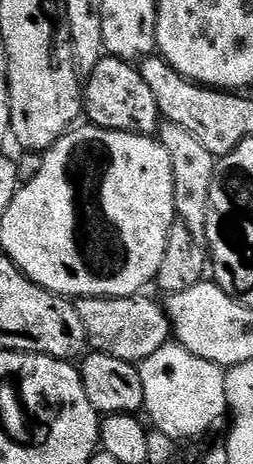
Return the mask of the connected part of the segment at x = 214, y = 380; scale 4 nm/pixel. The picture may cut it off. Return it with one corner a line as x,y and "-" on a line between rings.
167,342
148,359
140,362
139,374
144,410
154,422
154,428
177,441
182,440
181,437
203,434
228,412
224,368
213,364
211,360
193,355
179,342

